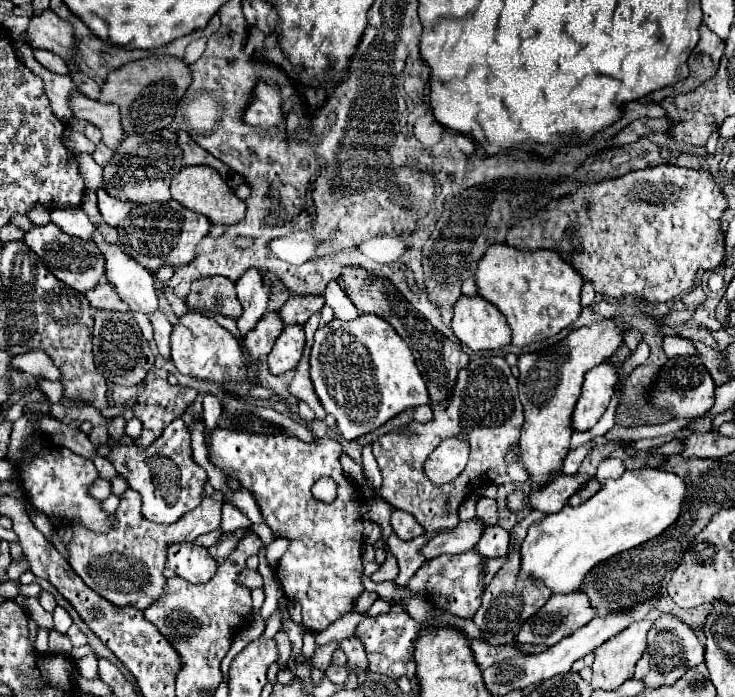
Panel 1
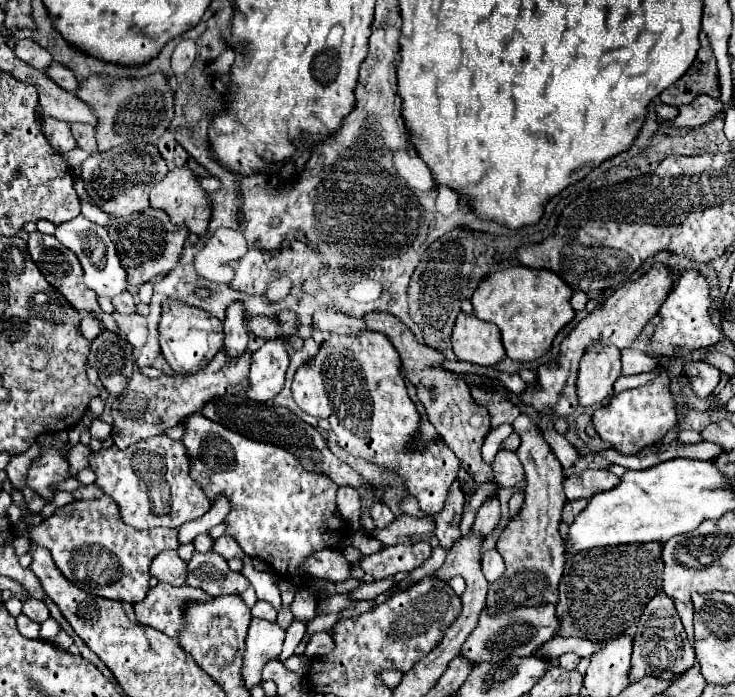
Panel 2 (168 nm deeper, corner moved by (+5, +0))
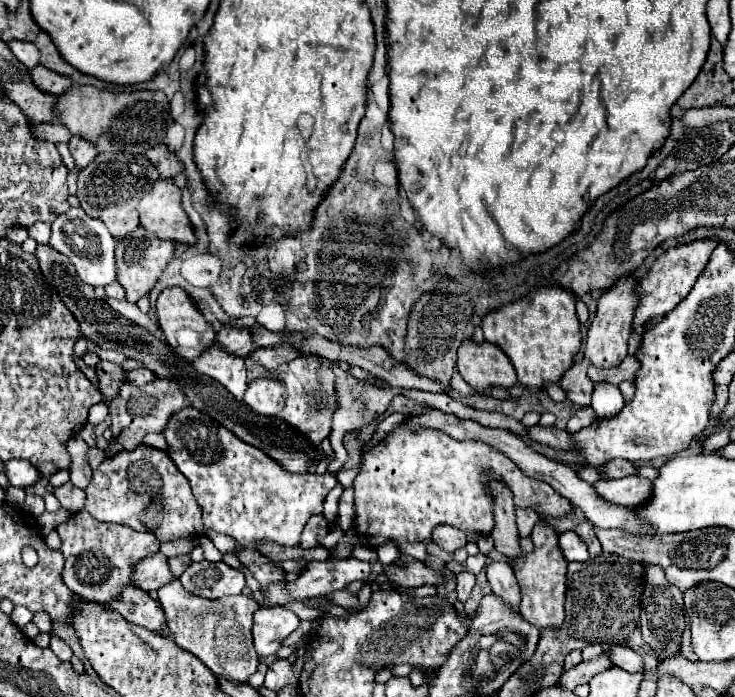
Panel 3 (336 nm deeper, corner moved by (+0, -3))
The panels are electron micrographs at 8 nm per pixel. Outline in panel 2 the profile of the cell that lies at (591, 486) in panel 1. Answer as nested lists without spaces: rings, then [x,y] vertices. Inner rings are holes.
[[[577,499],[577,501],[567,501],[563,507],[563,523],[571,525],[575,521],[575,517],[587,507],[587,499]]]

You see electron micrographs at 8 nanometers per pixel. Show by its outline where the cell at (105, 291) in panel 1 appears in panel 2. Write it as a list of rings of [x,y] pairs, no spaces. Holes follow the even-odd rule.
[[[83,317],[83,321],[81,321],[81,333],[85,335],[87,341],[93,341],[101,333],[101,329],[99,329],[99,325],[95,325],[95,321],[91,321],[91,317]]]

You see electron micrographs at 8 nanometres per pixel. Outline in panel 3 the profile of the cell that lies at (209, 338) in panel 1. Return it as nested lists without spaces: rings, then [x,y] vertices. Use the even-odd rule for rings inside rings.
[[[166,288],[156,302],[156,312],[158,312],[158,322],[160,328],[166,336],[166,342],[170,344],[172,352],[176,352],[182,360],[196,360],[200,358],[204,352],[208,352],[214,342],[216,342],[216,330],[212,328],[212,324],[202,316],[202,312],[196,308],[196,304],[192,304],[192,300],[188,298],[188,294],[182,288]]]

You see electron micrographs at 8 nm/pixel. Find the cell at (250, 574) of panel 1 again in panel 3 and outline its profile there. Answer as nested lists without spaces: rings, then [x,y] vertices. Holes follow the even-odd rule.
[[[192,562],[180,576],[184,588],[202,598],[222,598],[232,594],[242,594],[246,582],[240,570],[230,568],[224,562]]]

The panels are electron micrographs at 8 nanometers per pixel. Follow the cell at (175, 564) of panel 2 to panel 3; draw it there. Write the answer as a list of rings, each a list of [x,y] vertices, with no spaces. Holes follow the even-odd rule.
[[[152,554],[148,558],[144,558],[140,564],[136,564],[134,568],[134,576],[132,582],[142,588],[144,592],[150,590],[158,590],[164,584],[170,584],[174,580],[170,568],[168,568],[168,558],[164,554]]]

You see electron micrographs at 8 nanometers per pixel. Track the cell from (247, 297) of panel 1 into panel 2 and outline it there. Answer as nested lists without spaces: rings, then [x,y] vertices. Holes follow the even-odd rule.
[[[233,303],[227,309],[227,319],[223,321],[223,333],[225,333],[223,351],[227,357],[235,359],[247,351],[249,335],[245,329],[245,313],[241,303]]]

